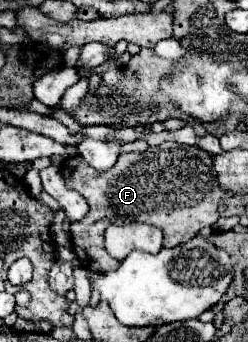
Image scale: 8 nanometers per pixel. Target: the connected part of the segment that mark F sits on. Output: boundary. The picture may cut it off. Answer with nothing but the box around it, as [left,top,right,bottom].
[60,141,230,273]

